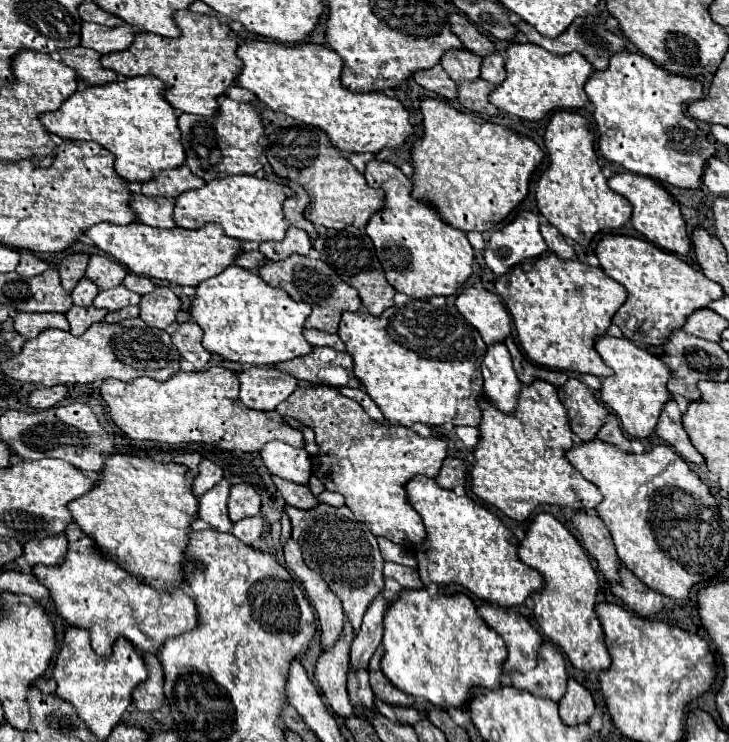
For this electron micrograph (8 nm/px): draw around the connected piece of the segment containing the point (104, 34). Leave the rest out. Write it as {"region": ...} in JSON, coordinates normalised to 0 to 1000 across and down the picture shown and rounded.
{"region":[[[115,30],[110,40],[110,62],[126,65],[137,73],[151,73],[176,65],[181,49],[184,49],[184,38],[176,32],[167,38],[145,38],[137,32]]]}

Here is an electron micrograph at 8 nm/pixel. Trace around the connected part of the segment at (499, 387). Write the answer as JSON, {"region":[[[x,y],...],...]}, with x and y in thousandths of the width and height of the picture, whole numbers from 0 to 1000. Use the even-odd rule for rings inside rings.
{"region":[[[689,461],[669,466],[661,488],[661,507],[667,534],[672,534],[689,555],[705,555],[713,512],[702,496],[700,474]]]}

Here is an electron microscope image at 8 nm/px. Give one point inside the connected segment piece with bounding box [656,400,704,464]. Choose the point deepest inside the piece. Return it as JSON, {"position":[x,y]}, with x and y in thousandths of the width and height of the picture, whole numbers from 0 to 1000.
{"position":[918,577]}

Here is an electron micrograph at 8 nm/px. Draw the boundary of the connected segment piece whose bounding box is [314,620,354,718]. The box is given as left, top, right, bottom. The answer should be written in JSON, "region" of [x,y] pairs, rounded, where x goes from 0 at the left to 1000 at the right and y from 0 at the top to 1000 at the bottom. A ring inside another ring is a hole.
{"region":[[[475,836],[464,865],[458,868],[455,876],[439,881],[439,887],[433,892],[433,903],[431,903],[431,911],[433,911],[433,919],[442,930],[442,935],[447,938],[453,954],[466,968],[486,965],[486,954],[483,954],[483,949],[477,943],[477,933],[475,933],[475,908],[477,908],[483,857],[486,857],[486,849]]]}

